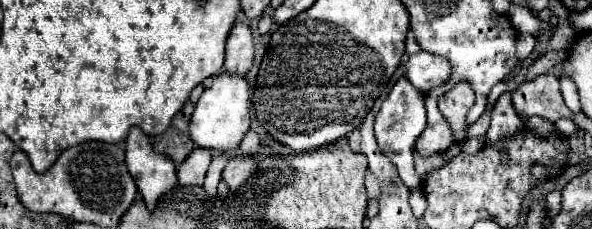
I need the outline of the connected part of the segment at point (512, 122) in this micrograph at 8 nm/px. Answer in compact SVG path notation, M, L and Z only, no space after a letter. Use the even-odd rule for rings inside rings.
M506 92L498 98L494 110L492 110L492 124L490 124L490 130L486 134L486 140L490 144L498 142L498 140L504 140L504 138L510 138L514 136L516 132L522 130L522 120L518 118L518 114L514 112L512 108L512 94Z

